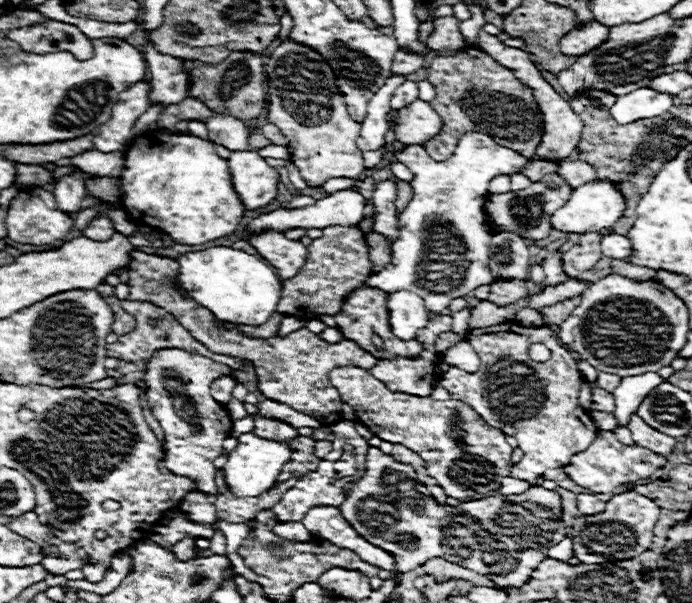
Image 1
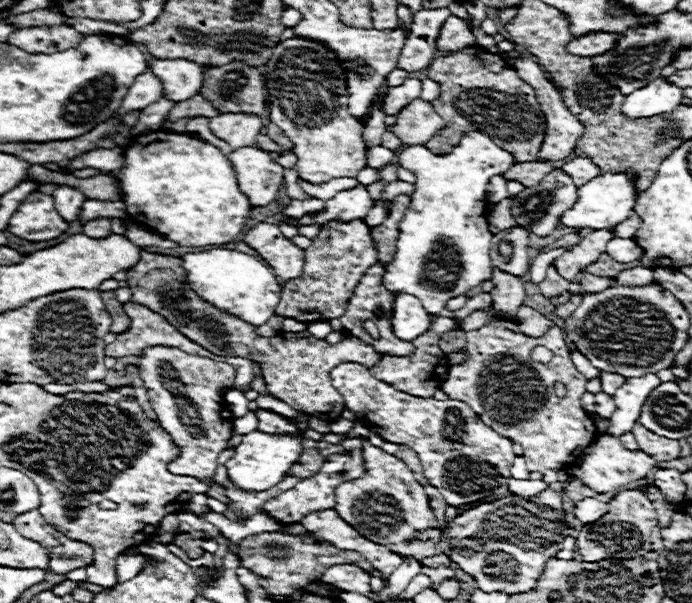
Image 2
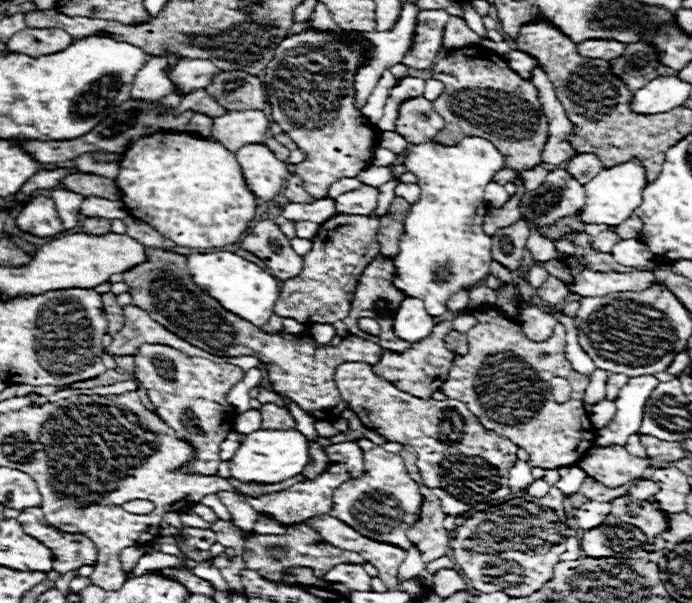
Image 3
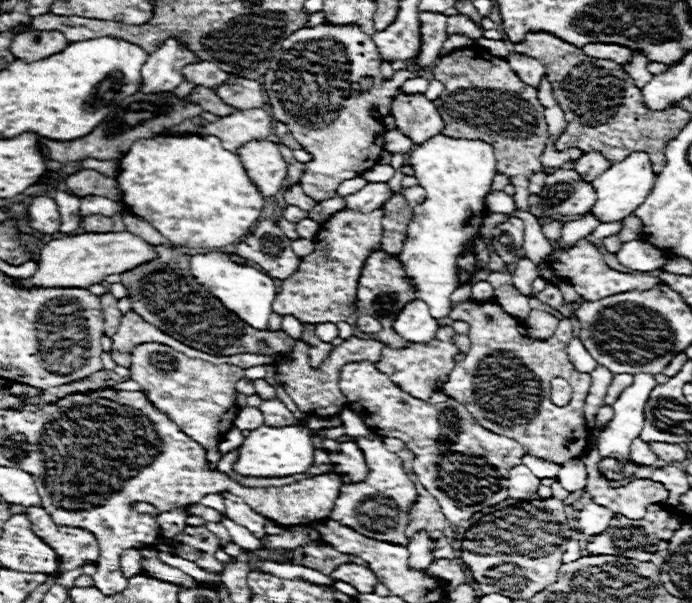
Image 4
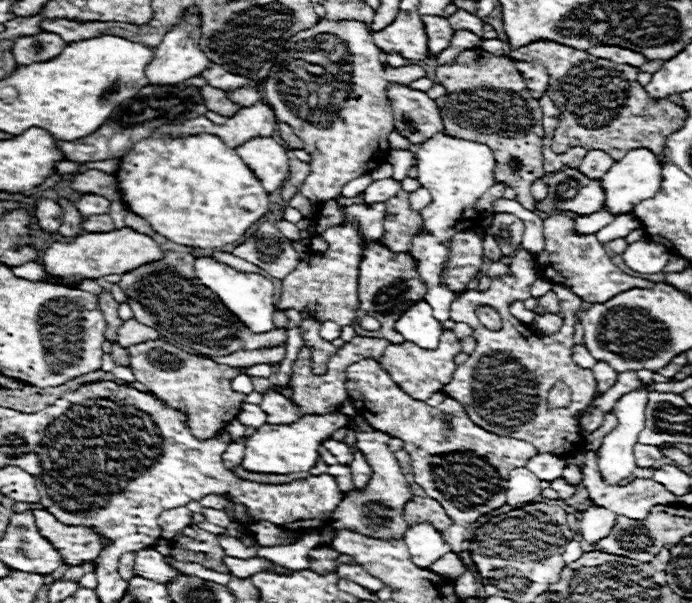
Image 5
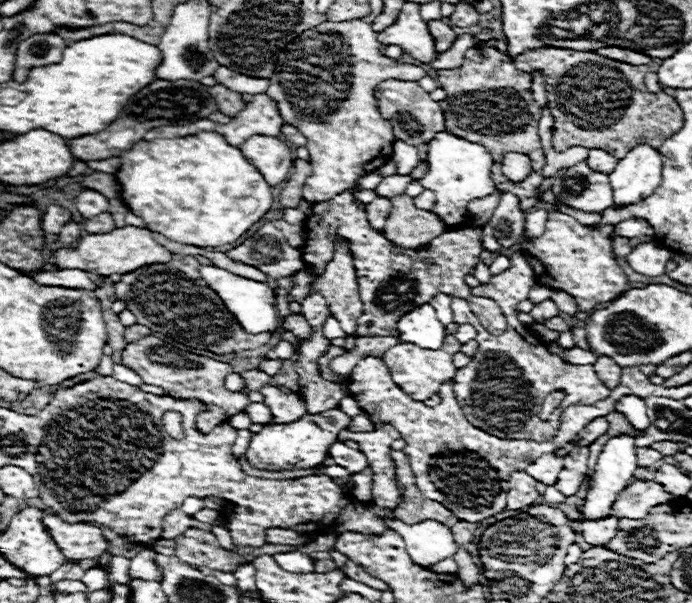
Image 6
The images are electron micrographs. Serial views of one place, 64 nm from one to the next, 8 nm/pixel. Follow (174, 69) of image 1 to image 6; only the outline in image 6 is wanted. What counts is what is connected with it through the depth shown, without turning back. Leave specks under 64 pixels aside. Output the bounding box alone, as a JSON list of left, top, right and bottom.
[214,66,270,94]

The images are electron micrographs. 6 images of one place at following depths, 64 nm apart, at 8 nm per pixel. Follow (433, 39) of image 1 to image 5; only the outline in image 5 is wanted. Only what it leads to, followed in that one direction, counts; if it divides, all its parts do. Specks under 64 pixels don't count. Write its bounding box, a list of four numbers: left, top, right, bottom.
[448,10,484,36]

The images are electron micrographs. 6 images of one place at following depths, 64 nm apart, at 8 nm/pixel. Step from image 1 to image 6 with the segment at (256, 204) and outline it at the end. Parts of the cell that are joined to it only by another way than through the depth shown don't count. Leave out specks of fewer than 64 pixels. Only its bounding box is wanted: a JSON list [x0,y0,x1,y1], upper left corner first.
[242,136,294,186]

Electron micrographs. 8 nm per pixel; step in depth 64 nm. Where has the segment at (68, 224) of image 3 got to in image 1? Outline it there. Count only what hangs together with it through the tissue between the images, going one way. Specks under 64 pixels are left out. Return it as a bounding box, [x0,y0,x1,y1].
[54,176,86,214]

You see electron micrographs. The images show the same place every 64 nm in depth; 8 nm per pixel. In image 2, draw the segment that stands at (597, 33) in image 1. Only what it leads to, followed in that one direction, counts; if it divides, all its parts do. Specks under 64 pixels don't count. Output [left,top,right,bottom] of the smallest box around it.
[568,34,618,56]

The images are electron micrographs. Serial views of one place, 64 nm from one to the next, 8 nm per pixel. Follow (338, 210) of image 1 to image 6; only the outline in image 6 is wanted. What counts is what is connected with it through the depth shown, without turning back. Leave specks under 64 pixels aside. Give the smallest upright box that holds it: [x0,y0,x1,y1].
[376,174,414,198]

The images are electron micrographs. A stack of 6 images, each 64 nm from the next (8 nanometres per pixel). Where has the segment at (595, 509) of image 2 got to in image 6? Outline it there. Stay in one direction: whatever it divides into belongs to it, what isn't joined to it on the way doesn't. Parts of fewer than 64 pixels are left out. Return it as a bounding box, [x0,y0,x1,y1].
[580,516,618,546]

